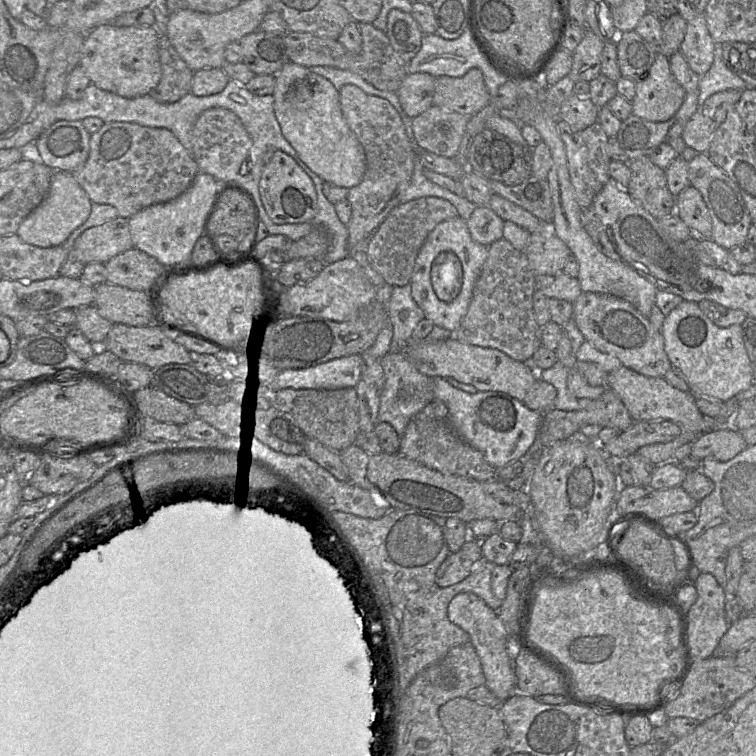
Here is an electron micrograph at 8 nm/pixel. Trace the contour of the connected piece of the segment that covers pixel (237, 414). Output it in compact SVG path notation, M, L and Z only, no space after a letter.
M233 402L220 404L203 403L193 406L196 417L209 423L223 435L235 435L244 429L244 410L259 408L240 408Z

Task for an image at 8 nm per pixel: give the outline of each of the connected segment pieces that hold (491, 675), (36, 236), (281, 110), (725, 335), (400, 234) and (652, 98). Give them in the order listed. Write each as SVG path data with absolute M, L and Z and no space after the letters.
M461 592L450 601L447 612L451 622L469 634L469 640L480 658L487 687L500 700L507 700L517 691L517 677L515 660L511 659L508 652L508 632L497 611L476 594Z
M54 171L50 188L43 202L20 224L16 234L22 241L32 246L49 248L62 245L72 232L89 217L92 202L78 184L73 173Z
M288 61L275 75L274 114L285 139L296 151L300 160L324 182L351 188L358 185L366 170L363 146L347 125L339 102L339 90L323 76L310 68Z
M683 300L665 316L661 334L672 367L681 371L694 396L709 396L725 403L754 383L753 363L745 349L740 324L720 328L703 313L697 302Z
M421 197L394 207L369 239L366 259L368 265L393 287L410 282L416 257L429 233L441 222L458 216L456 208L447 200Z
M657 52L647 76L635 83L632 114L651 122L666 122L679 110L685 95L670 70L669 57Z

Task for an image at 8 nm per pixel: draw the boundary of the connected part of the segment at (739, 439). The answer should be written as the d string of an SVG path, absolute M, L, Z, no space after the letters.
M735 428L716 429L699 436L691 444L692 457L702 461L705 458L727 462L746 449L742 434Z

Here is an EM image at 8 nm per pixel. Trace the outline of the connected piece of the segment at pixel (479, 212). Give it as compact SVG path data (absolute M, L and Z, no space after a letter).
M477 206L466 220L471 238L488 247L493 242L503 238L504 222L488 206Z

